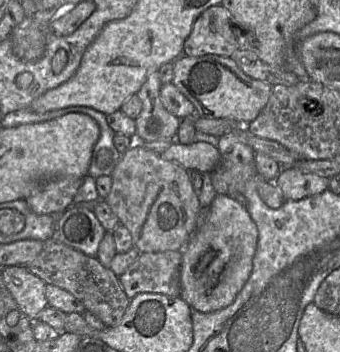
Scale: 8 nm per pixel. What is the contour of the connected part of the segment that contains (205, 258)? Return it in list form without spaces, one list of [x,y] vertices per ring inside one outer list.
[[[217,194],[202,225],[195,229],[182,250],[179,297],[190,308],[203,313],[221,310],[232,304],[252,273],[257,244],[258,229],[248,209],[230,196]]]

